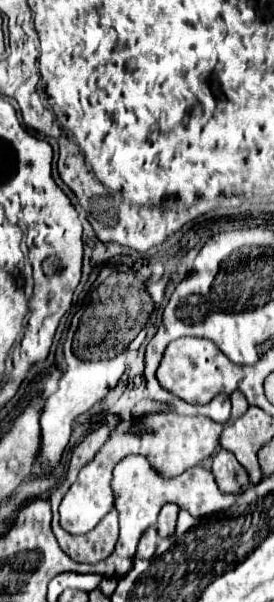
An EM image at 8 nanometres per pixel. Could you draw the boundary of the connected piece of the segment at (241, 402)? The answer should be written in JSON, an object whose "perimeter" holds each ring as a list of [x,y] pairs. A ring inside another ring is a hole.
{"perimeter":[[[233,392],[231,394],[231,402],[233,402],[233,410],[231,410],[229,422],[235,422],[241,414],[245,414],[245,410],[249,408],[249,402],[247,402],[247,398],[241,392]]]}

